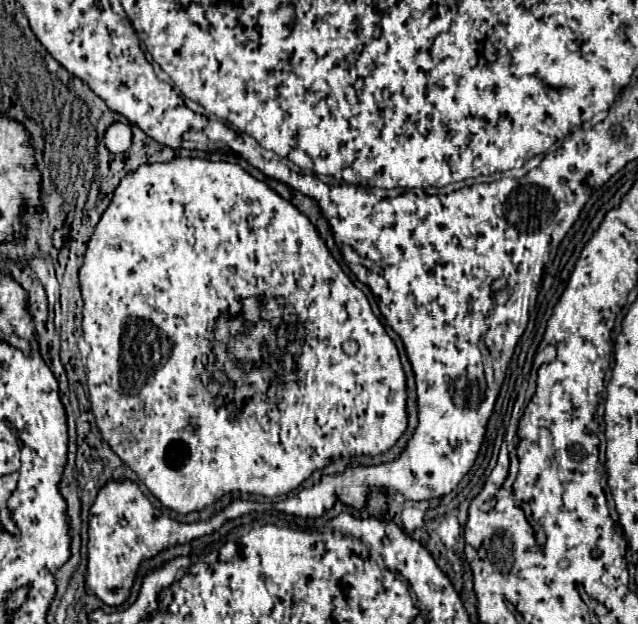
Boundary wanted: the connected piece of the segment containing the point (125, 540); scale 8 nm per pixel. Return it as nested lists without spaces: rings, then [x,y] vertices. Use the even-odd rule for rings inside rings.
[[[112,479],[100,487],[88,513],[88,565],[84,573],[86,589],[92,591],[106,605],[122,605],[124,599],[130,595],[134,573],[142,559],[148,559],[170,545],[188,543],[196,537],[208,535],[216,531],[226,519],[256,511],[260,512],[260,502],[234,499],[206,521],[180,523],[158,511],[146,499],[140,487],[130,479]]]

